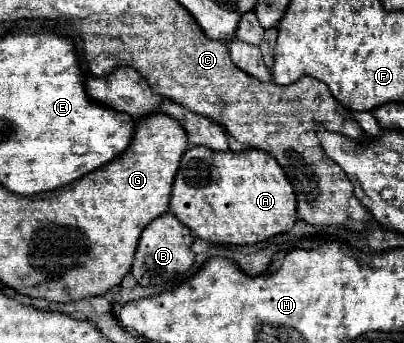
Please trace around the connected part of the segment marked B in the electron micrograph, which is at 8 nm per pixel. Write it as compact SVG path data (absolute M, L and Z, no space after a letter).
M170 212L158 216L156 220L152 220L138 242L138 250L134 256L134 264L132 264L132 274L138 280L140 286L152 286L152 284L162 284L182 272L186 272L192 264L194 264L194 252L192 252L192 234L190 230Z

